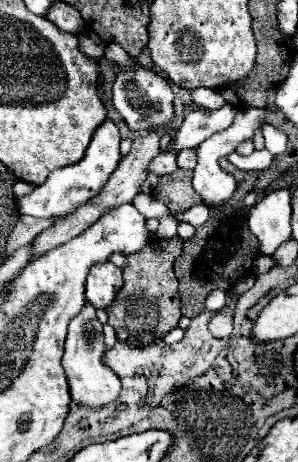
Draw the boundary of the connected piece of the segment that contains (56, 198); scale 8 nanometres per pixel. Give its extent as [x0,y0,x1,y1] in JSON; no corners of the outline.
[18,119,120,219]

